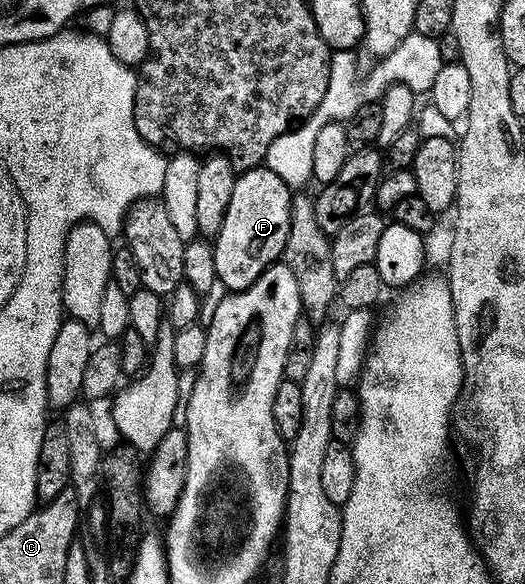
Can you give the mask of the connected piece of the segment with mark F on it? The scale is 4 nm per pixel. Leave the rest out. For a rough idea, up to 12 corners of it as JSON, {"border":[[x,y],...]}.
{"border":[[245,169],[212,245],[237,293],[284,256],[293,190]]}

